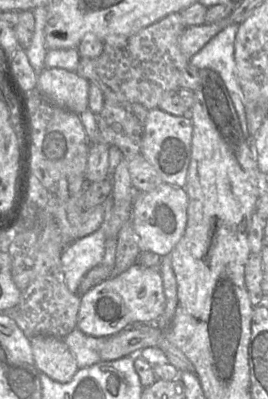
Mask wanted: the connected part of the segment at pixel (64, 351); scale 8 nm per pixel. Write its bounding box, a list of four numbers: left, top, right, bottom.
[30,336,79,382]

